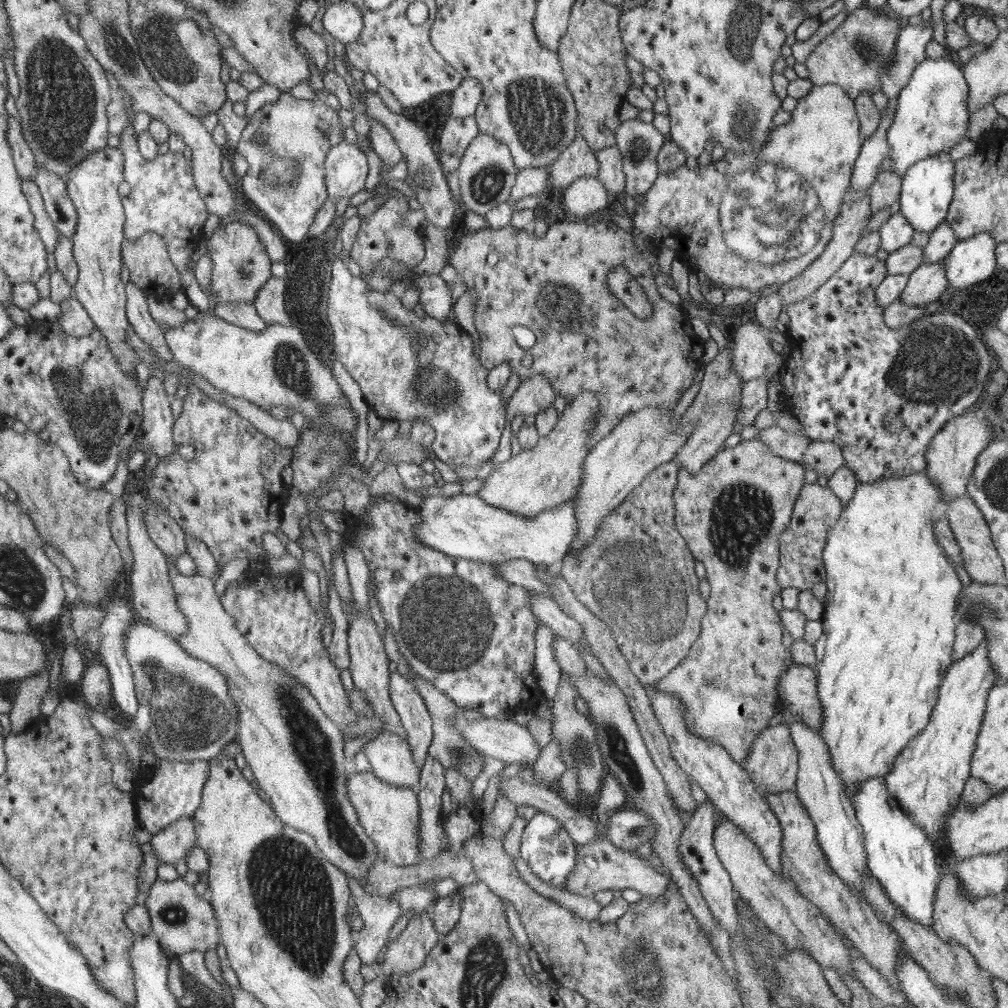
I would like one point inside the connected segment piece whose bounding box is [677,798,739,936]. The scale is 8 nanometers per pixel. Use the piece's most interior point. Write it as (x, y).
(696, 849)

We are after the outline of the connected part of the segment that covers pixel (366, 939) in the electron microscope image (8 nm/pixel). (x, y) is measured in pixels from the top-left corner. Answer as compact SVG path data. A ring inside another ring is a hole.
M347 876L347 881L350 884L350 890L352 890L353 907L357 910L359 918L364 923L364 927L356 932L356 952L361 962L368 965L375 965L378 952L387 944L392 926L394 926L397 919L404 913L404 910L402 910L396 900L390 900L388 898L389 896L382 897L380 895L366 893L366 890L361 887L361 883L354 877Z

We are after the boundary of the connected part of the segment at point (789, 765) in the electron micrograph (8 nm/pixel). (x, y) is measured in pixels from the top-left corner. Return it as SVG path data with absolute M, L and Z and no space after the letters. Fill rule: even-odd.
M786 724L768 726L760 732L753 740L751 751L746 757L744 770L748 772L750 780L756 786L756 792L762 798L766 798L768 794L796 791L797 773L799 770L797 748Z

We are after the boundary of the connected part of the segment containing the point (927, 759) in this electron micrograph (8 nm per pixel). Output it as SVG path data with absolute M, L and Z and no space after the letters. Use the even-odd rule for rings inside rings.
M984 639L966 656L949 666L928 724L899 752L900 756L896 758L890 772L885 777L884 782L886 782L888 794L896 800L900 810L908 815L908 820L912 820L916 826L920 826L926 832L926 838L932 845L938 835L941 832L944 833L944 828L946 828L944 822L948 818L948 813L958 806L964 786L971 778L970 760L975 751L978 733L987 709L988 693L995 684L998 684L997 674L989 659L988 639Z

